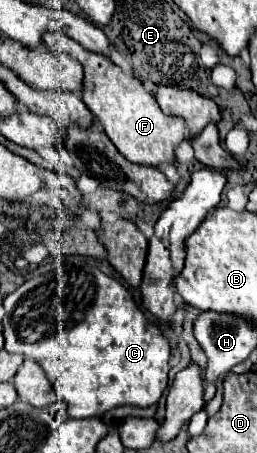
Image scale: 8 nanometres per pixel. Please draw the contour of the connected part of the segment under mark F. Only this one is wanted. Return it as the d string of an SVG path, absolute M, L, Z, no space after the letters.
M46 30L42 40L48 48L66 52L84 66L84 86L80 90L82 100L90 108L90 112L98 116L106 136L112 140L122 156L126 156L130 162L148 166L174 162L174 148L184 140L184 134L188 132L188 126L182 118L172 118L170 114L164 114L154 96L140 84L140 80L126 74L106 56L82 50L82 46L68 38L68 34L60 34L60 30Z

